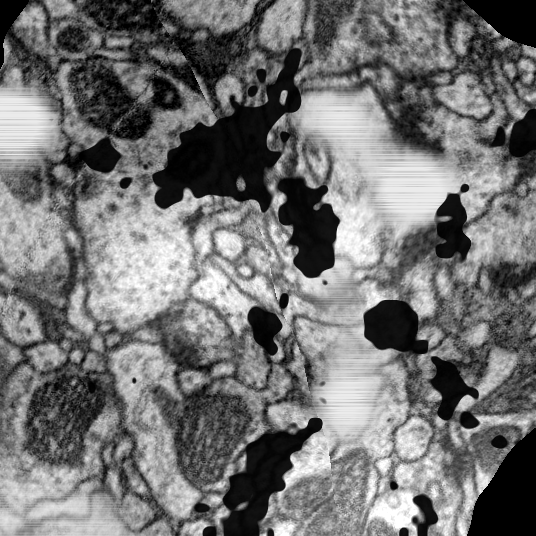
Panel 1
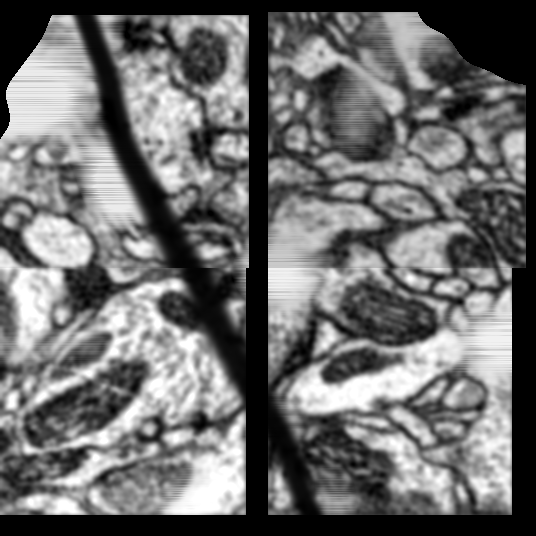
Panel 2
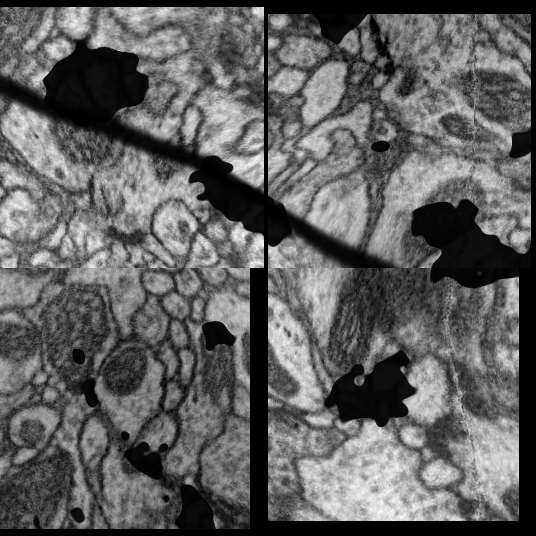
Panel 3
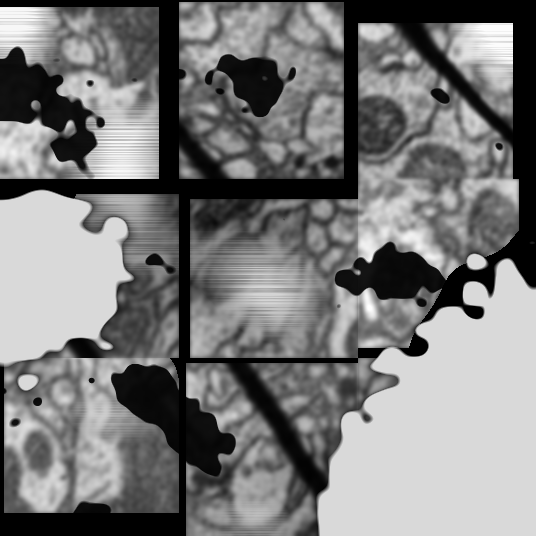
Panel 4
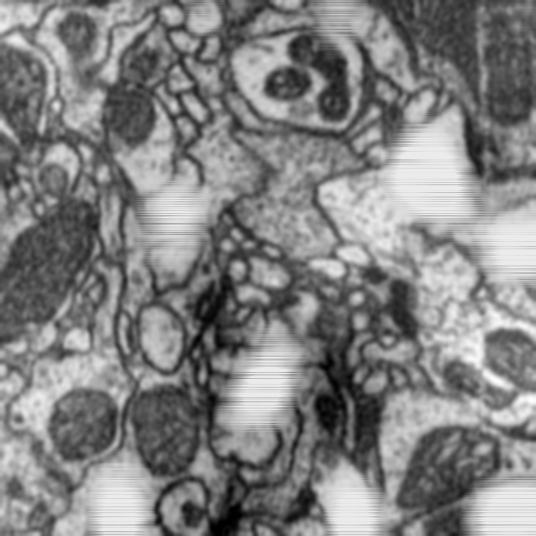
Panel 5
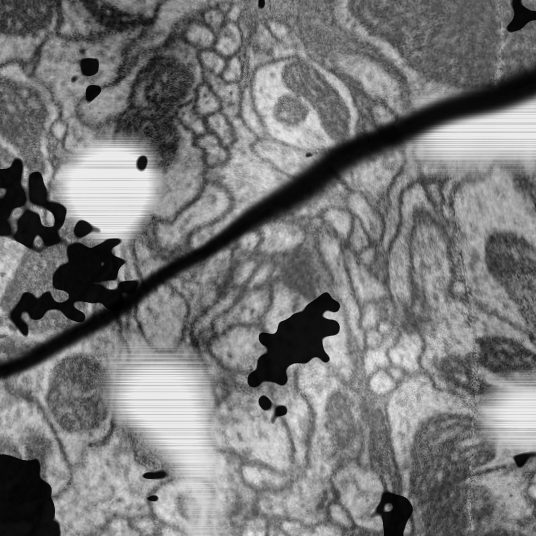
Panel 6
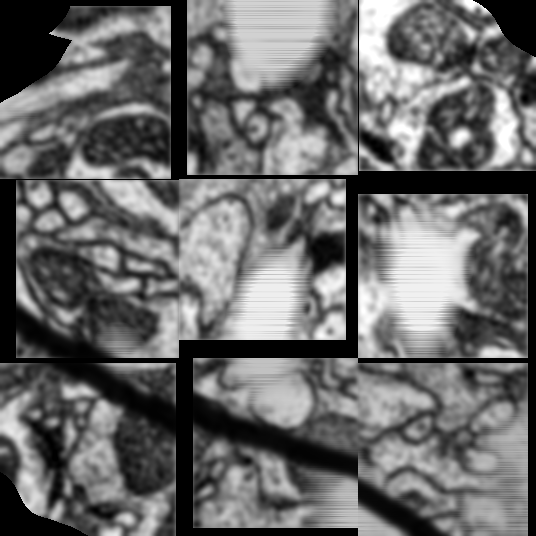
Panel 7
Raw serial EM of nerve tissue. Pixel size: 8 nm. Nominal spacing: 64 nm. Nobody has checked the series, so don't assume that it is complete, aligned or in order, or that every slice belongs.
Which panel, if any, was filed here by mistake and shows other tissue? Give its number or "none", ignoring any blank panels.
none

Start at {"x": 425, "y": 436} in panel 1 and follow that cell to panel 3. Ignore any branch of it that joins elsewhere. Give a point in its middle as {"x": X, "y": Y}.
{"x": 32, "y": 426}

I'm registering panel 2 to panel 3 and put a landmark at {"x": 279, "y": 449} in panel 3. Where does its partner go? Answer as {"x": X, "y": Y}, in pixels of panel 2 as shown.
{"x": 274, "y": 338}

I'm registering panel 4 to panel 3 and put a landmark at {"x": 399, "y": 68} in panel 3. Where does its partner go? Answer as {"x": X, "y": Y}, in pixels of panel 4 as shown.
{"x": 349, "y": 389}

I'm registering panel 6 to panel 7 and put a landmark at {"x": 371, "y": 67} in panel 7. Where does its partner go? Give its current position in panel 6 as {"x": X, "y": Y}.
{"x": 465, "y": 241}

